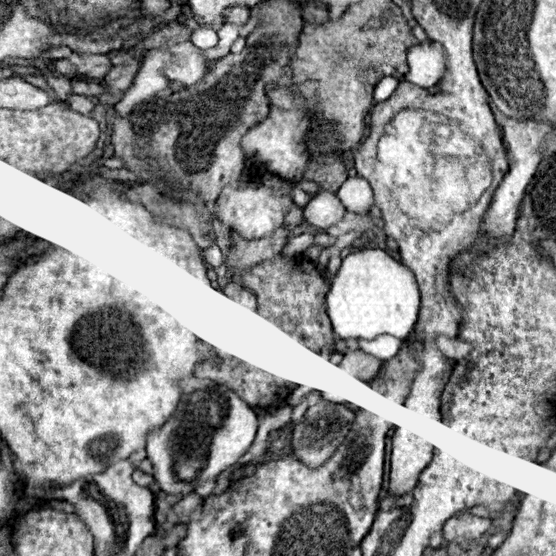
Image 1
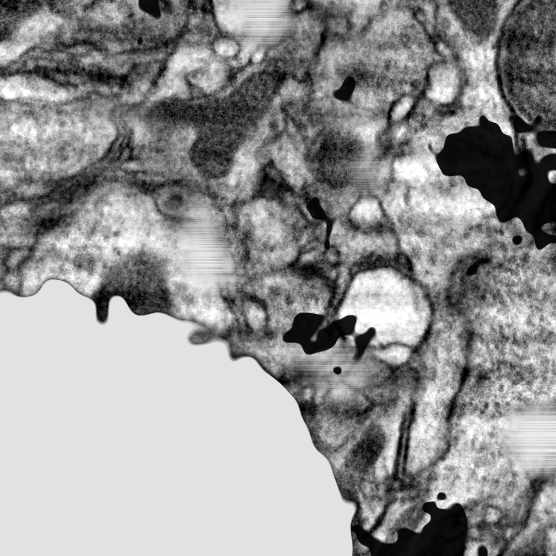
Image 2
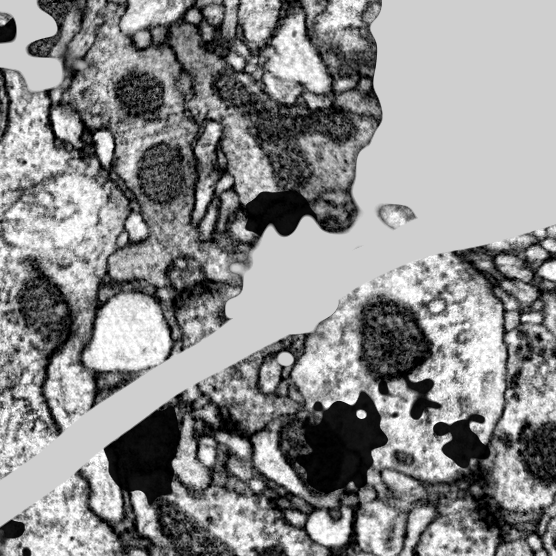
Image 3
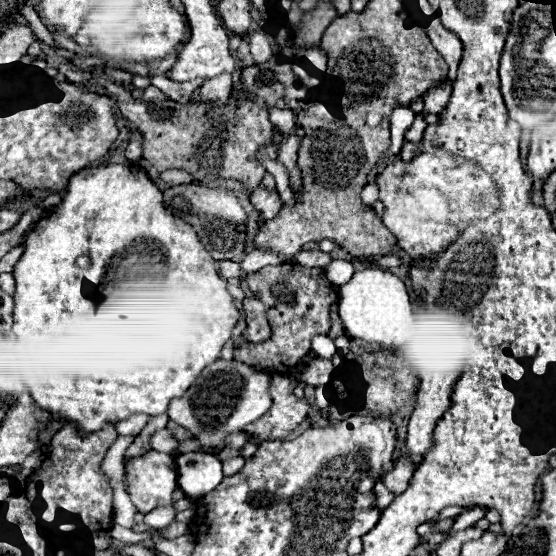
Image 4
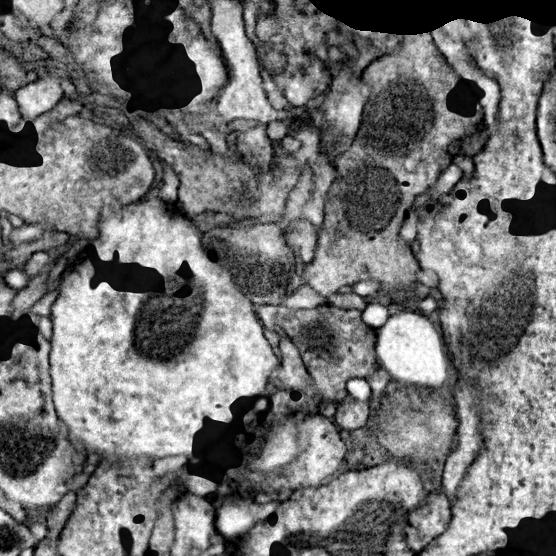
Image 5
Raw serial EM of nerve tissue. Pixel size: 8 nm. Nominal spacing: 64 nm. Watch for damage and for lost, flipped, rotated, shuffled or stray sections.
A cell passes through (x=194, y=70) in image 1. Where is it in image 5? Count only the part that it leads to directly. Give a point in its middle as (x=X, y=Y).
(x=253, y=144)

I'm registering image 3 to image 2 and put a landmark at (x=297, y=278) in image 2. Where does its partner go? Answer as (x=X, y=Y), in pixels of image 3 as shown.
(x=209, y=298)

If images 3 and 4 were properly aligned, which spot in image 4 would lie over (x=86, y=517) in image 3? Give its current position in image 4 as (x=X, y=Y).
(x=444, y=457)

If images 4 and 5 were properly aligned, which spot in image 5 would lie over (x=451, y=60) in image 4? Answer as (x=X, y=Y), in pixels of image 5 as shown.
(x=487, y=103)

